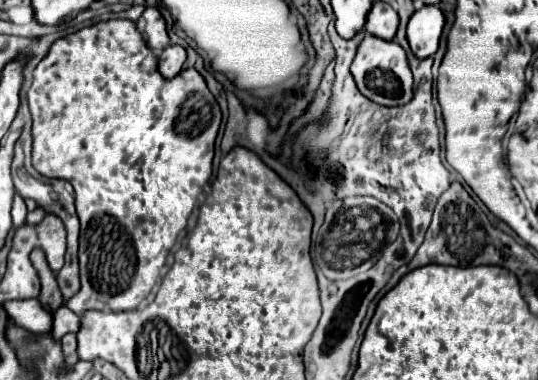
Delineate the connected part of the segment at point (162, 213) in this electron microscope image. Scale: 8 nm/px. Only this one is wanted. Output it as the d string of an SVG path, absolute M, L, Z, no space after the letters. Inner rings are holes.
M111 19L101 21L91 27L83 27L77 33L65 35L57 39L49 53L39 61L33 71L33 83L27 91L27 103L32 116L32 165L49 179L67 179L75 189L75 205L81 221L81 237L79 237L79 265L81 265L81 291L67 301L67 307L77 315L97 309L97 311L129 311L137 309L147 295L151 293L161 267L169 251L173 249L177 235L187 227L187 219L195 207L195 201L211 177L211 161L215 149L215 137L221 125L221 109L207 89L205 79L195 69L183 69L177 77L165 79L157 71L157 57L147 47L147 41L137 31L137 25L129 19Z

